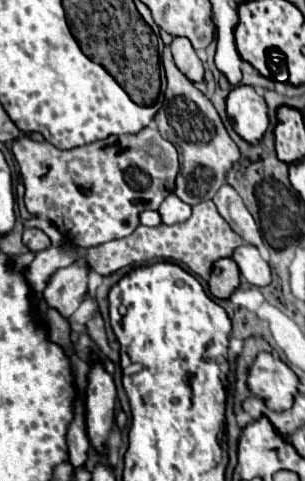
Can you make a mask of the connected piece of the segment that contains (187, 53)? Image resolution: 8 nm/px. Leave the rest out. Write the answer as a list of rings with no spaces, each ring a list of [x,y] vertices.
[[[173,37],[171,43],[173,61],[179,67],[179,71],[191,79],[191,81],[203,81],[203,63],[197,57],[191,41],[187,37]]]

